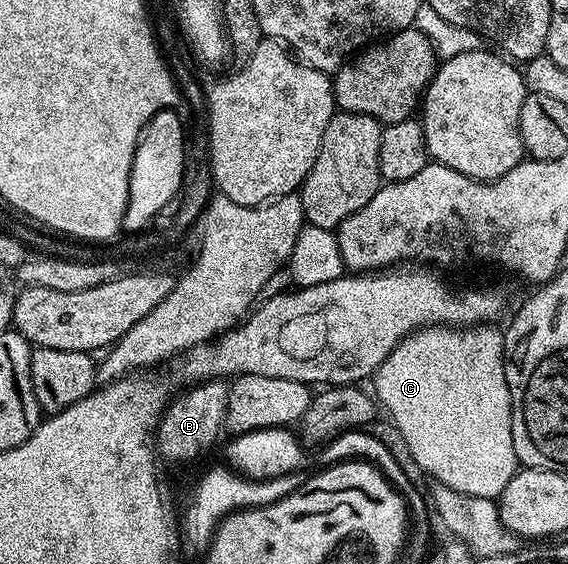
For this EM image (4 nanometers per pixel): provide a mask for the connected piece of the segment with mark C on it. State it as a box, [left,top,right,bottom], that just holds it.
[372,325,519,500]

